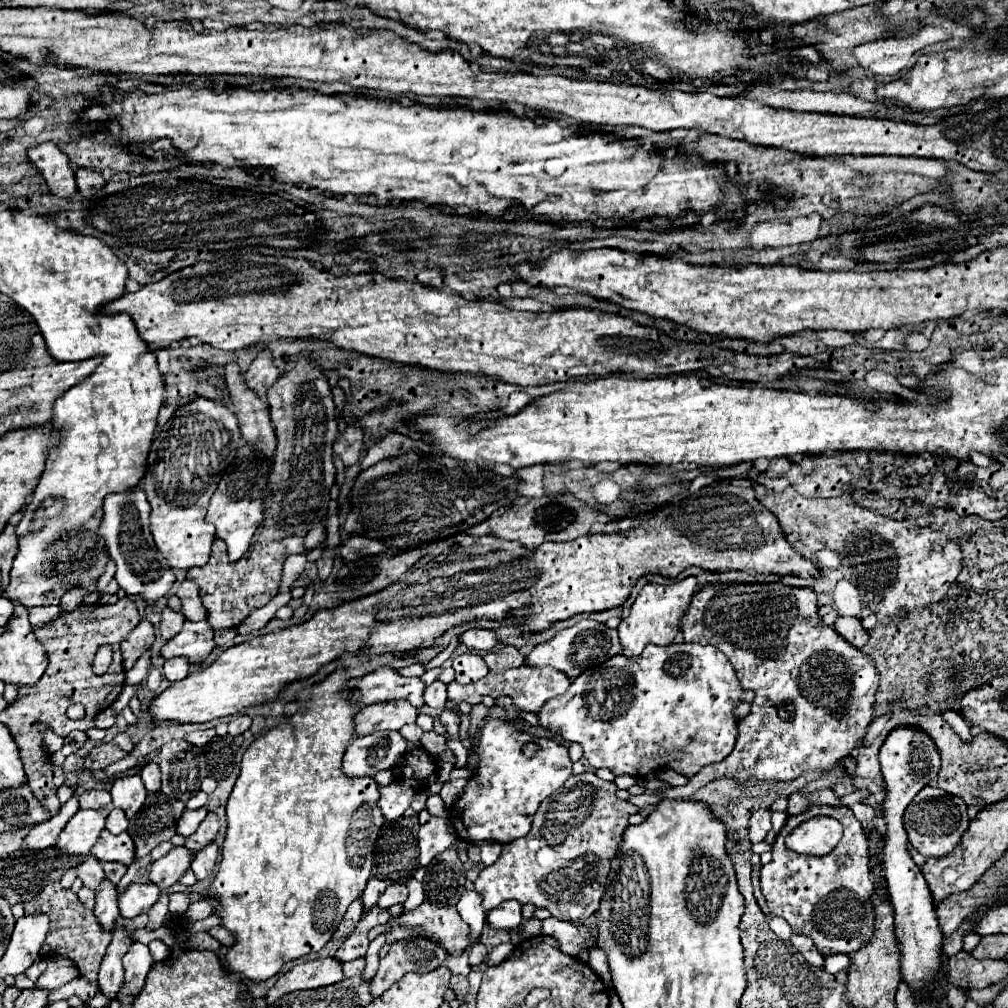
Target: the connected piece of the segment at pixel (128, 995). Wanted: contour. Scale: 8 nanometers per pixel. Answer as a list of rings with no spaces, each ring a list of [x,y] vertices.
[[[133,942],[123,956],[123,968],[125,968],[125,988],[119,992],[119,1000],[123,1004],[129,1004],[135,994],[141,992],[145,978],[153,966],[153,958],[149,954],[149,948],[141,942]]]

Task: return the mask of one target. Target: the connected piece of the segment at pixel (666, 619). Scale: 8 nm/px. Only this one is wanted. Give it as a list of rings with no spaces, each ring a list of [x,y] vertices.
[[[687,576],[681,582],[669,584],[669,586],[661,586],[661,584],[645,584],[643,590],[639,592],[637,600],[631,606],[631,612],[625,620],[621,620],[617,632],[623,644],[623,654],[625,656],[639,656],[643,652],[643,648],[647,644],[659,644],[659,646],[667,646],[673,642],[675,634],[679,632],[679,618],[683,616],[683,612],[687,610],[691,596],[697,592],[697,578],[695,576]]]

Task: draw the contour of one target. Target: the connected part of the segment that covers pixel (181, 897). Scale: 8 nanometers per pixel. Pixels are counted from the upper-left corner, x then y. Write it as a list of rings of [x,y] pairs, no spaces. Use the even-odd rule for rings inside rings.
[[[171,894],[169,896],[169,912],[171,914],[185,914],[189,906],[189,900],[185,898],[185,894]]]

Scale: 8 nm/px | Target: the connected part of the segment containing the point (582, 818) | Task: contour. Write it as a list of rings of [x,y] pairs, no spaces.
[[[593,772],[571,776],[555,794],[547,796],[527,836],[507,844],[499,860],[481,870],[475,880],[475,890],[483,898],[483,908],[489,912],[505,900],[535,904],[547,908],[551,916],[581,924],[599,908],[611,858],[617,852],[627,818],[639,808],[617,798],[615,782],[605,782]]]

